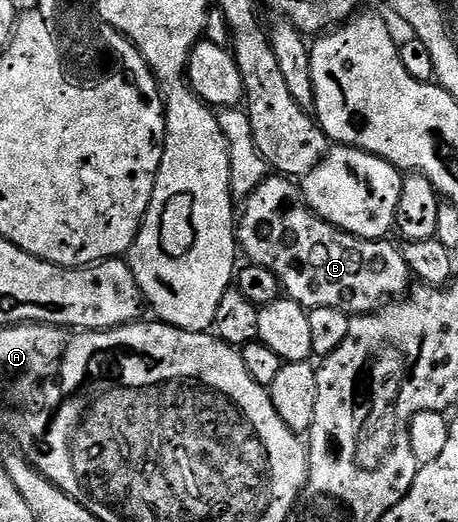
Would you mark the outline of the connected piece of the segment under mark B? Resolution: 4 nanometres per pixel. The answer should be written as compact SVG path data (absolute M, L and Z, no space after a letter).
M270 174L266 176L262 184L260 184L250 196L244 197L243 204L245 204L245 213L243 213L242 216L240 213L239 227L236 229L240 251L244 253L244 255L246 252L246 254L250 256L248 259L252 261L252 263L258 264L260 268L271 270L271 274L275 274L275 278L280 282L284 295L288 297L288 299L300 304L301 307L306 310L311 308L338 308L350 314L364 314L374 311L386 298L400 297L402 293L410 287L409 280L411 281L411 273L407 262L403 258L401 249L396 243L394 245L389 244L390 241L388 239L358 240L357 237L351 235L351 233L344 232L342 228L336 228L331 222L319 218L306 206L301 195L300 187L298 187L292 179L280 174Z

